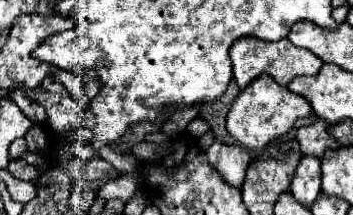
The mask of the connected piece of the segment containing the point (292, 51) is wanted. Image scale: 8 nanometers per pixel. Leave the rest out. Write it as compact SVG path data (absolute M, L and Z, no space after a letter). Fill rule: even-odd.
M241 38L231 46L229 56L233 62L233 76L241 90L245 90L261 74L269 74L279 86L287 88L287 84L295 76L315 76L323 66L323 62L315 54L311 54L305 48L293 46L287 38L279 42L261 42L259 38Z

